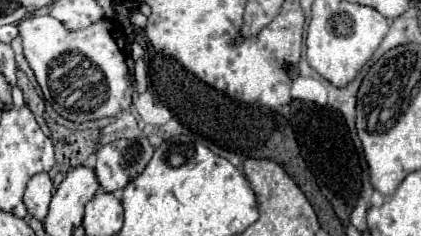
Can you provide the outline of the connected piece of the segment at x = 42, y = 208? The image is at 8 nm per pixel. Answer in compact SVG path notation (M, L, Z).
M46 172L42 174L36 174L28 186L26 186L26 192L24 192L24 204L28 208L28 212L38 218L38 220L44 220L46 214L48 214L48 204L50 204L50 198L52 198L52 180Z

